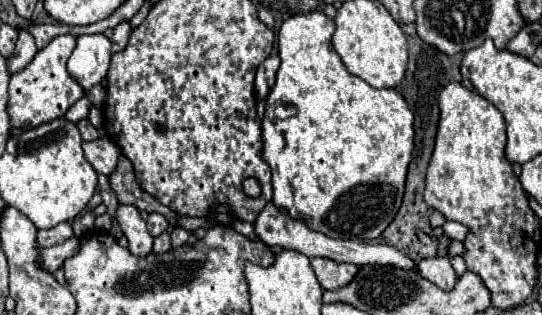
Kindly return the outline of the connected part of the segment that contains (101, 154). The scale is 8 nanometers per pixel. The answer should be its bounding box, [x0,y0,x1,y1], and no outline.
[83,138,119,176]

